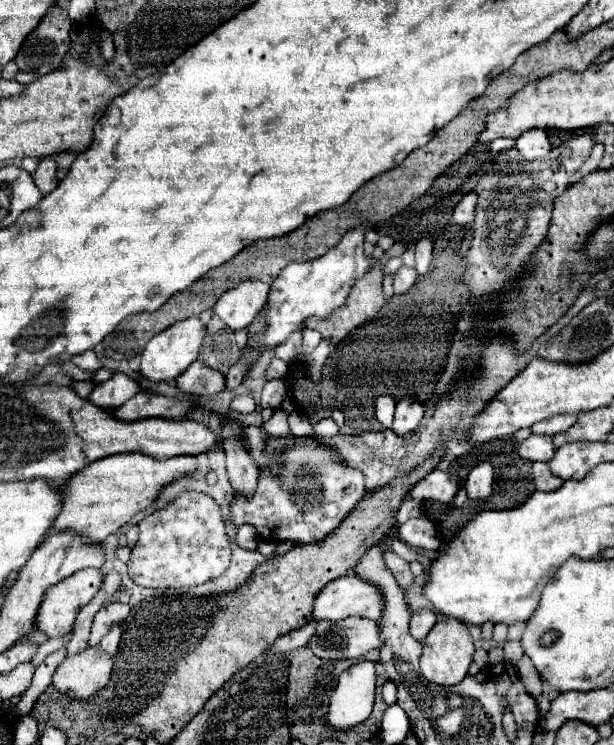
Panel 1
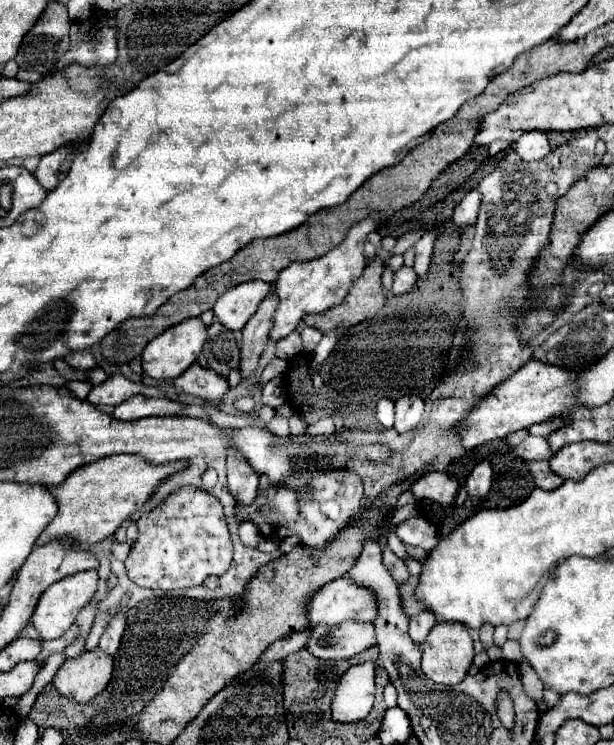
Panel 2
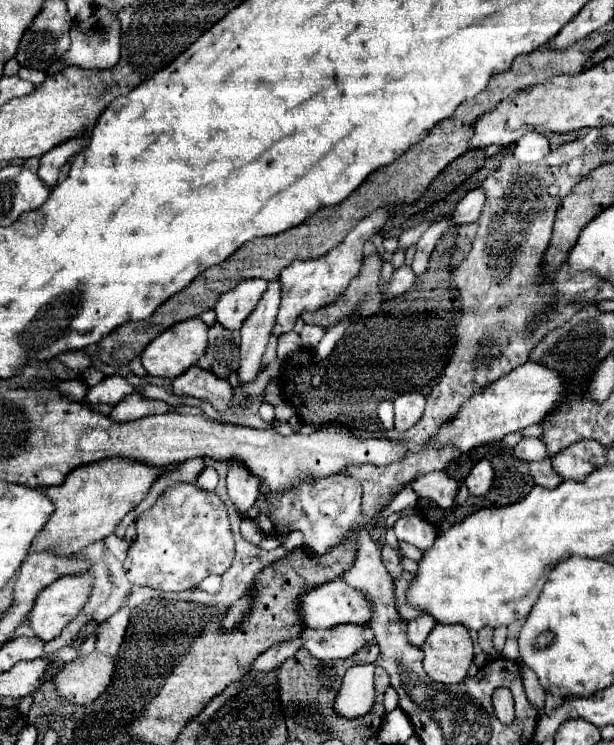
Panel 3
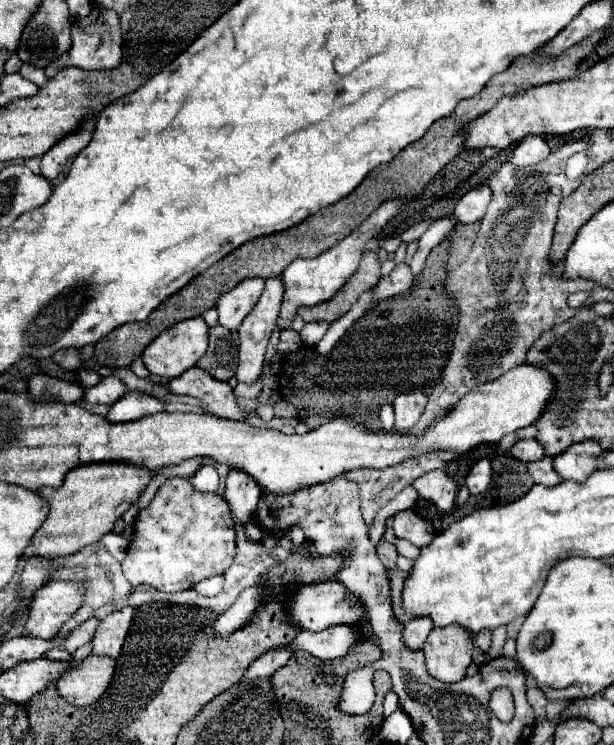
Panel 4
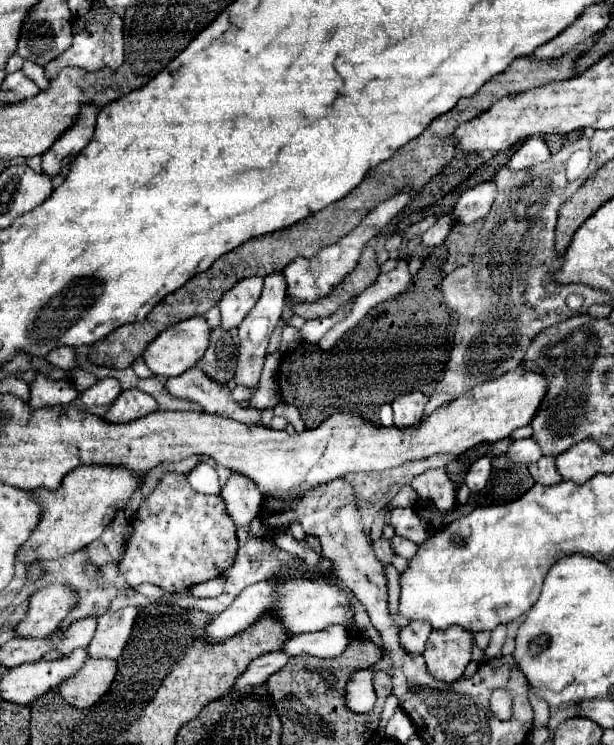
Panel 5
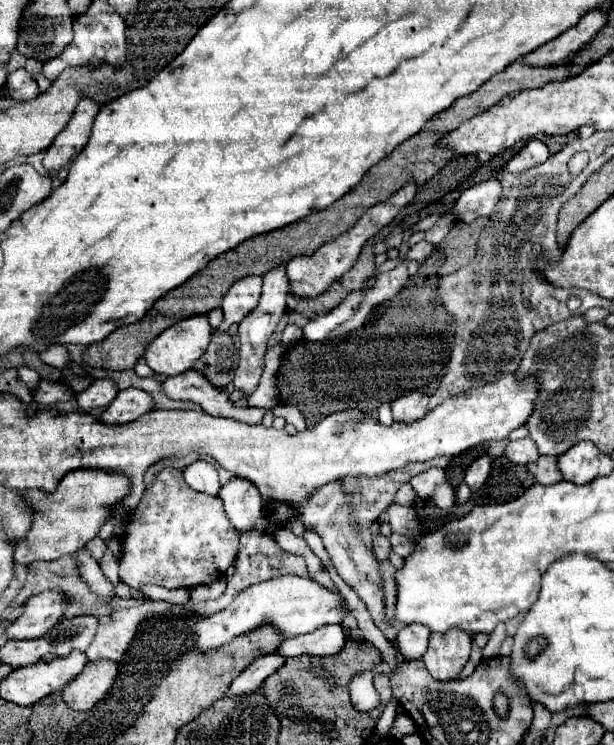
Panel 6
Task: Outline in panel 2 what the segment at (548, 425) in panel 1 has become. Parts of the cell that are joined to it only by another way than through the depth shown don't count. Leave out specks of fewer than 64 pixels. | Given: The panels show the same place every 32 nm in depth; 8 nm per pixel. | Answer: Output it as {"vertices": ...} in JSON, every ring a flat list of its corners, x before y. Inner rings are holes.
{"vertices":[[552,418,552,420,546,420,546,422,542,422,542,424,530,426,530,428,528,428,528,434,532,434,532,436,546,436,546,434,550,434,552,430,556,430,560,424,562,424,560,418]]}

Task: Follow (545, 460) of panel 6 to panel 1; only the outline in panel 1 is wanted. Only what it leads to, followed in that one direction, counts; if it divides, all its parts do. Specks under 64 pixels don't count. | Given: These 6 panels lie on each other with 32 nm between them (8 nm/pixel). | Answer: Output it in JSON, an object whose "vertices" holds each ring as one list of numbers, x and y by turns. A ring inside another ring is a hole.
{"vertices":[[532,462,532,474,534,474,536,488,544,490,544,492,552,492,564,484,564,480,560,480,558,476,554,476,550,472,546,462]]}

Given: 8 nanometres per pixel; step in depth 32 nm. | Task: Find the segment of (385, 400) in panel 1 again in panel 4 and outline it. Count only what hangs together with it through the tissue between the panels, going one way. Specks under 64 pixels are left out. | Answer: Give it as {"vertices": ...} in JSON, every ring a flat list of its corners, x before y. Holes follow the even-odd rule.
{"vertices":[[390,404,382,406,382,410,380,410,380,420,382,420,382,428,384,428,384,430,392,430,392,428,394,428,394,410,392,410]]}

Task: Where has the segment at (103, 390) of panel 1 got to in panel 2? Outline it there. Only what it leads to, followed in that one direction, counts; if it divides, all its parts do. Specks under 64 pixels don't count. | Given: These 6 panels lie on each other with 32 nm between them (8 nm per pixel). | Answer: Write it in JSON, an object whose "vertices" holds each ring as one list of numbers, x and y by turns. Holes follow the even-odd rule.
{"vertices":[[112,374,108,380,104,380,102,384,94,386,86,400,90,404,110,404,110,406,118,406,120,402,128,400,134,394,143,394,148,398,166,397,158,387,147,386,140,384,140,382,130,382,122,374]]}

